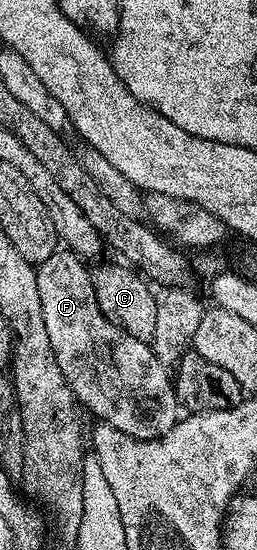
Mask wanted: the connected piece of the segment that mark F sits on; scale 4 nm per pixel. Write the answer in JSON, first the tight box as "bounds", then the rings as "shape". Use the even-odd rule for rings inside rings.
{"bounds":[36,247,179,441],"shape":[[[61,247],[51,255],[51,259],[36,266],[41,314],[47,327],[47,339],[51,339],[51,351],[55,351],[55,363],[59,363],[59,371],[63,371],[63,379],[67,379],[73,396],[86,410],[89,408],[97,416],[98,422],[123,431],[123,435],[144,441],[167,435],[167,431],[171,431],[179,419],[177,390],[171,380],[170,370],[159,363],[146,342],[135,339],[135,335],[127,335],[127,331],[111,323],[107,315],[99,311],[93,274],[90,266],[85,265],[88,264],[76,253]]]}

